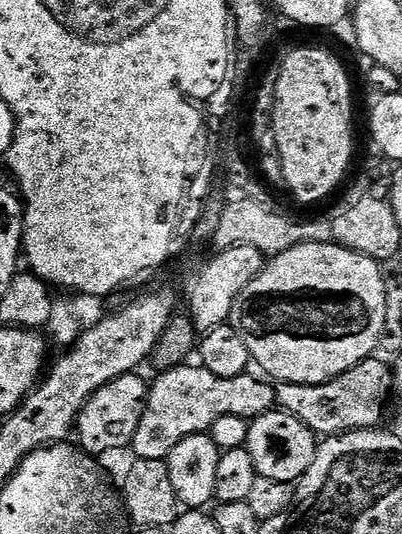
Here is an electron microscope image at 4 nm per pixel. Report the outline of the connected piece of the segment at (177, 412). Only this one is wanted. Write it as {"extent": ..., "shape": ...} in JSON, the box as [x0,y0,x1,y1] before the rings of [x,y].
{"extent":[132,363,275,461],"shape":[[[197,363],[164,370],[158,376],[161,378],[148,386],[143,419],[139,419],[139,427],[135,427],[132,456],[143,461],[165,461],[183,439],[196,433],[208,433],[215,419],[223,419],[223,415],[252,419],[270,412],[275,405],[274,386],[268,380],[256,381],[249,376],[223,379],[211,375],[211,371]]]}

